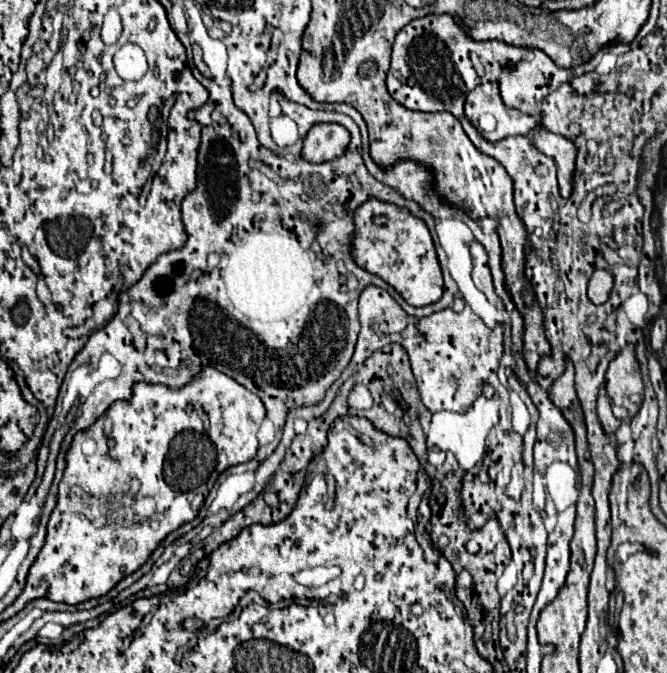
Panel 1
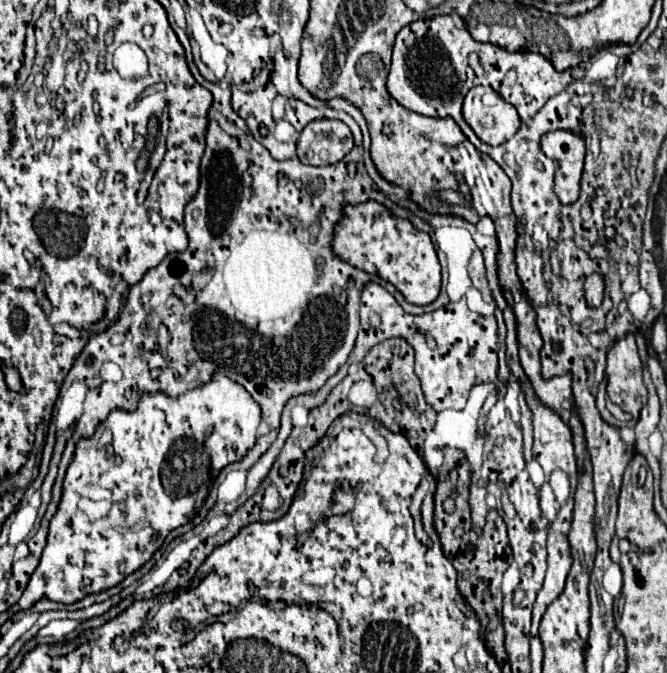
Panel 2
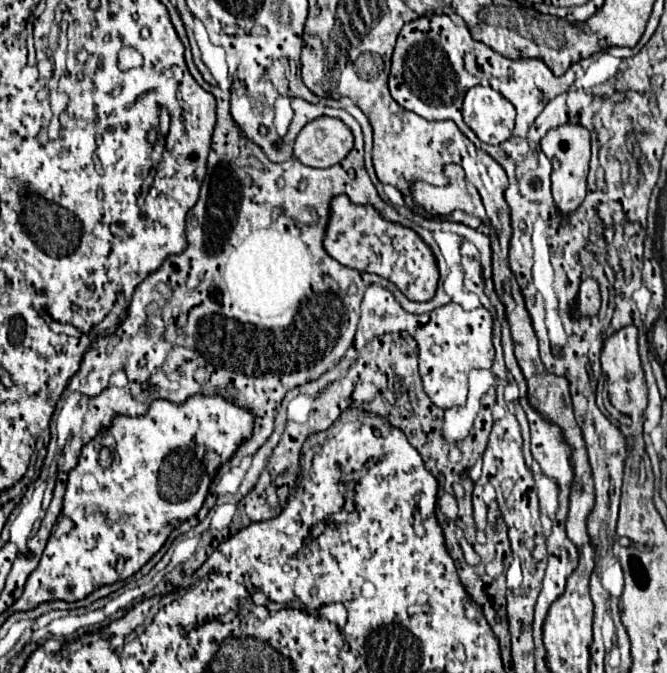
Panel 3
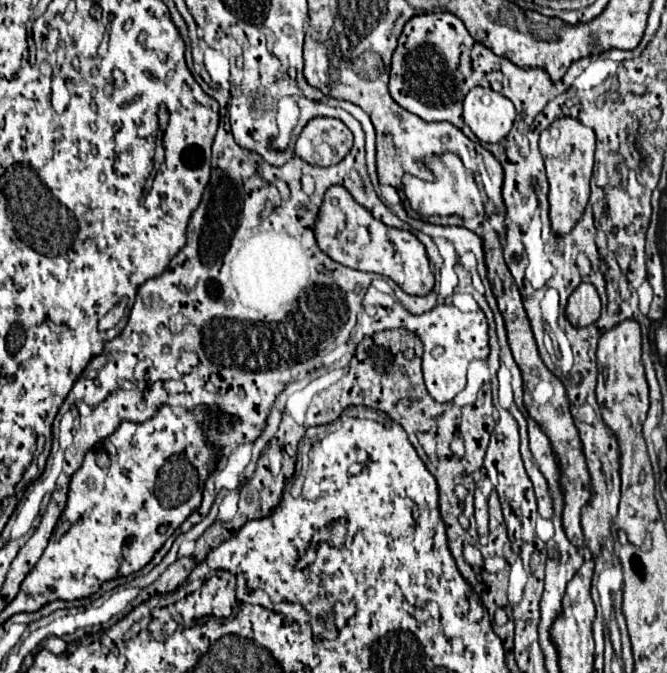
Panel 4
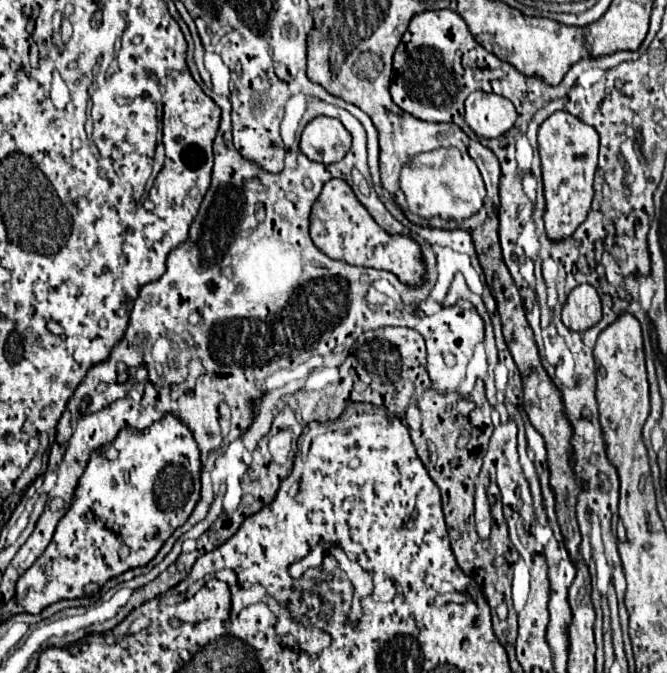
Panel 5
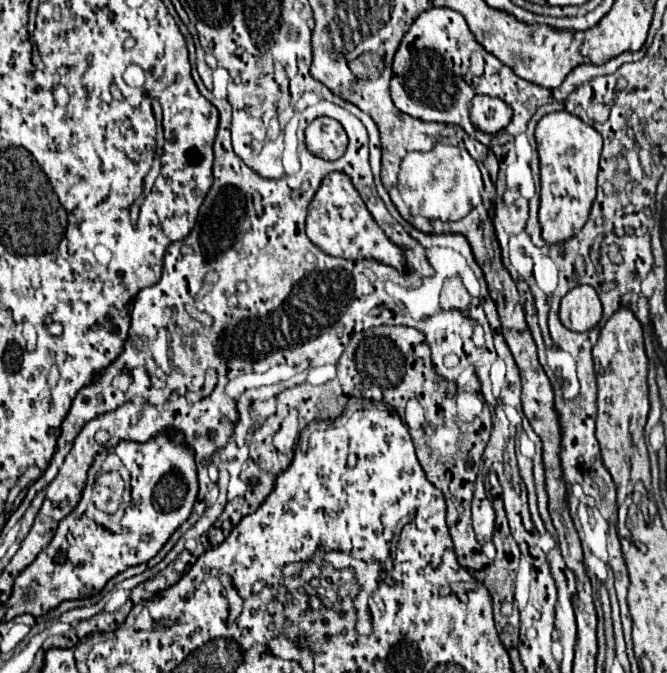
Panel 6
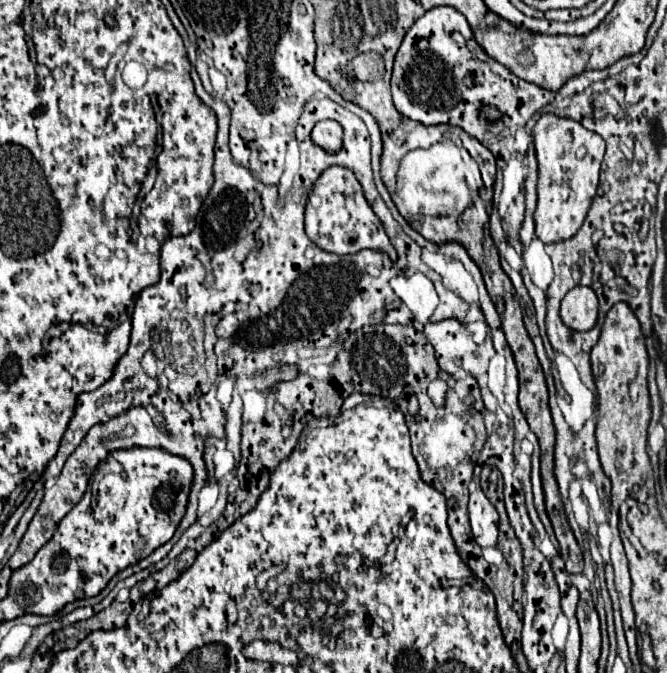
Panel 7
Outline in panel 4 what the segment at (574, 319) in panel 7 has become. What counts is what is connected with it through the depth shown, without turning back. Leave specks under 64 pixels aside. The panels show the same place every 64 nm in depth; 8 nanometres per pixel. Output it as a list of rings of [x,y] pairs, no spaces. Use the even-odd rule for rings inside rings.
[[[583,282],[570,294],[566,304],[566,320],[574,328],[590,326],[600,318],[600,298],[591,283]]]

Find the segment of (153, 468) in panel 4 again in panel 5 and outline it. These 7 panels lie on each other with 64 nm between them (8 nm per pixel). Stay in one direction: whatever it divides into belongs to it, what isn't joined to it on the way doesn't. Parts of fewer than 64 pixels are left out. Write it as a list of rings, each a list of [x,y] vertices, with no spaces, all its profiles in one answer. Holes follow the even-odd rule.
[[[168,414],[160,422],[152,424],[144,434],[122,430],[112,446],[118,450],[118,460],[108,462],[106,458],[90,456],[88,468],[78,482],[74,504],[58,522],[52,542],[16,582],[20,612],[40,614],[58,600],[82,598],[86,584],[104,586],[106,580],[116,578],[130,568],[148,564],[172,532],[192,514],[200,498],[200,450],[190,430],[178,418]]]

